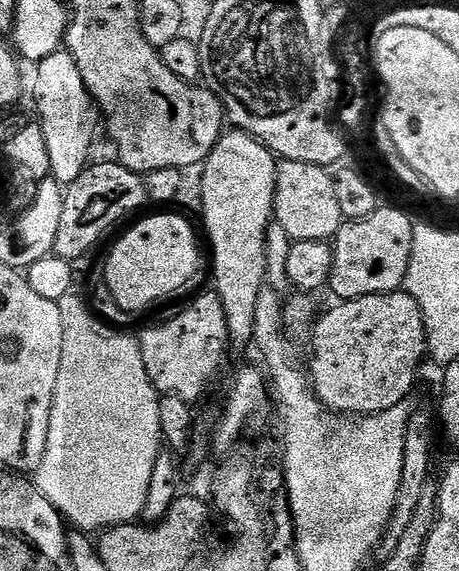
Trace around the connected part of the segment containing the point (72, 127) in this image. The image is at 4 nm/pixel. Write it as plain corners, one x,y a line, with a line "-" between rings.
67,51
47,55
47,59
36,62
37,69
37,117
43,139
47,143
47,155
51,159
49,172
59,184
66,187
91,164
89,152
97,137
99,106
89,94
87,83
79,69
79,63

